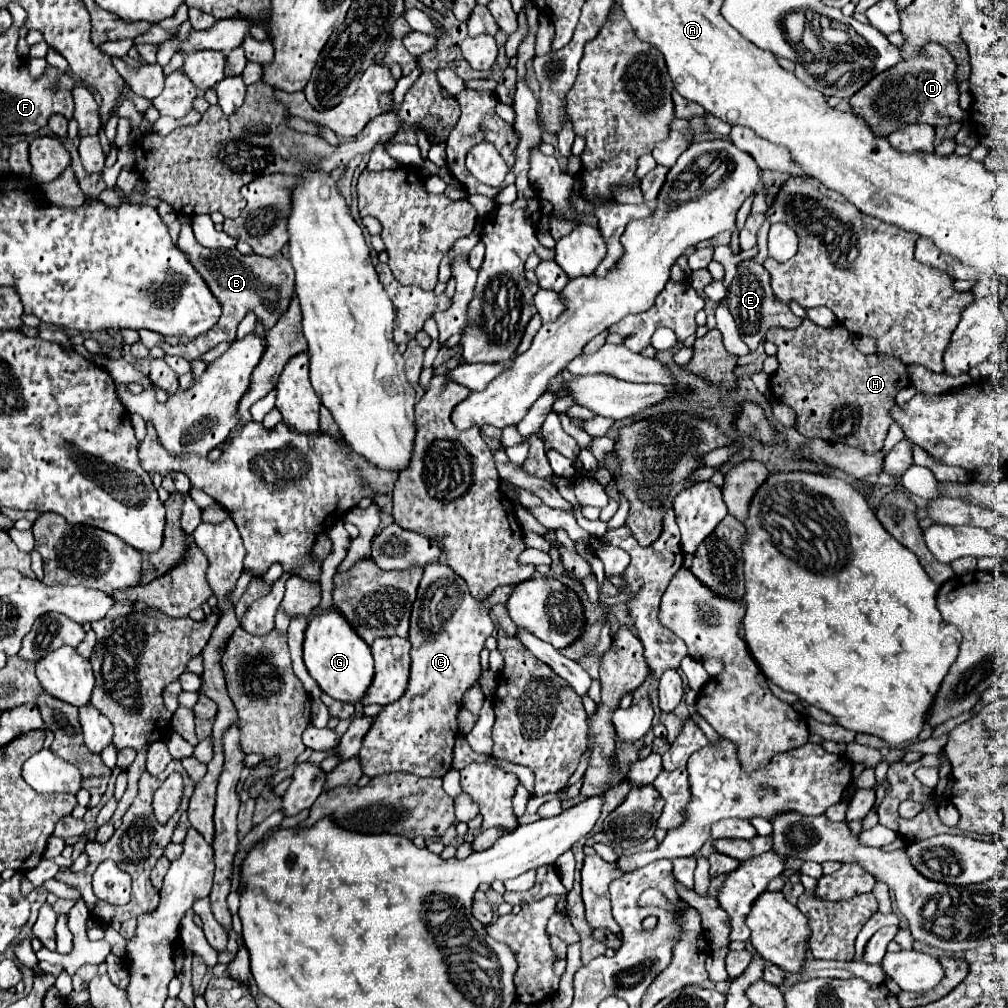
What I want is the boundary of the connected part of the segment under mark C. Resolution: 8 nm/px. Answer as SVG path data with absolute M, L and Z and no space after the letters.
M431 561L425 565L411 613L411 677L405 695L385 705L373 719L361 751L361 771L375 777L389 771L413 773L419 777L445 777L453 763L453 743L457 737L457 713L463 693L481 677L479 651L495 625L489 611L495 603L505 603L513 587L497 587L487 603L477 603L465 581L445 565Z

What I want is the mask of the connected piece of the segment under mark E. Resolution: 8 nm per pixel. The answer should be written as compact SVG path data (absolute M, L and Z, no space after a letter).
M753 259L749 261L741 261L737 265L737 275L729 287L729 295L727 295L727 303L729 303L729 311L737 321L739 333L743 337L743 341L751 347L757 349L757 345L765 339L765 333L771 327L783 327L783 329L795 329L797 325L801 325L801 319L795 317L791 313L791 309L787 305L781 305L771 291L771 283L769 283L769 273L763 265L755 263Z

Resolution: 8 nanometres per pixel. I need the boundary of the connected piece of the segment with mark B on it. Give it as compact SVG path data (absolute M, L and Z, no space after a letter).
M187 223L181 225L181 235L179 235L177 245L187 255L191 265L201 273L201 277L207 281L213 295L223 305L223 315L211 331L199 335L197 339L193 339L185 345L177 345L177 347L169 349L171 355L179 355L187 361L199 359L203 353L213 349L217 343L233 341L237 335L237 325L245 317L247 311L253 311L257 315L257 319L263 321L263 327L271 329L279 321L279 317L285 313L285 309L289 307L291 297L293 297L293 267L289 265L287 257L283 257L283 255L261 257L255 253L241 255L235 249L219 249L219 251L205 249L195 241L193 229Z

